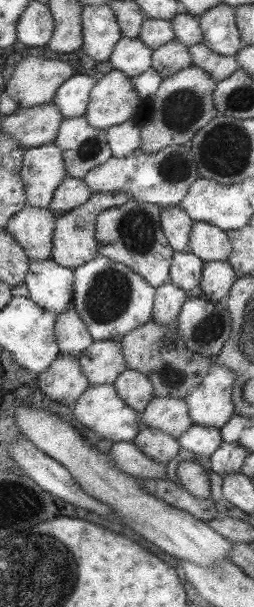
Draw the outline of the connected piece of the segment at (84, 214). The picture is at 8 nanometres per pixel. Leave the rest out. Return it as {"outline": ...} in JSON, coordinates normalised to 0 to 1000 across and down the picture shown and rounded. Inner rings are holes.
{"outline":[[[366,316],[331,331],[331,336],[256,349],[240,356],[217,357],[213,379],[205,386],[205,414],[197,427],[252,442],[299,442],[319,435],[339,435],[382,418],[382,400],[374,395],[374,362],[378,357],[421,343],[461,341],[504,329],[488,318],[406,318]]]}

